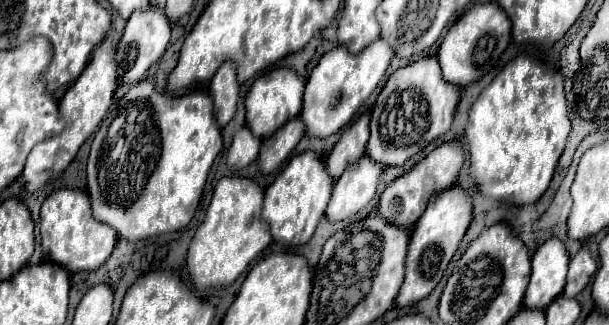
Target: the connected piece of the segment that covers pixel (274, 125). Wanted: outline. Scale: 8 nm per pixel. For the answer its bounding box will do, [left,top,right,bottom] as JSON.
[245,68,303,136]

